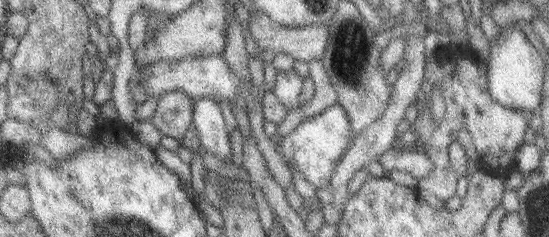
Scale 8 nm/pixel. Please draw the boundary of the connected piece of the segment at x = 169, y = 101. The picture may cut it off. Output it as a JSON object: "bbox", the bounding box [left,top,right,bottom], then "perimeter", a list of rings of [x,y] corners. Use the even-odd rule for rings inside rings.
{"bbox":[150,91,192,141],"perimeter":[[[179,91],[162,92],[150,121],[162,134],[177,141],[191,127],[192,99]]]}

